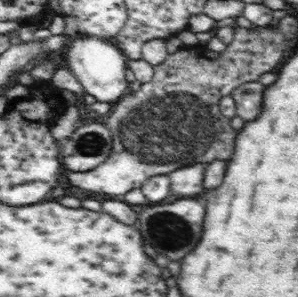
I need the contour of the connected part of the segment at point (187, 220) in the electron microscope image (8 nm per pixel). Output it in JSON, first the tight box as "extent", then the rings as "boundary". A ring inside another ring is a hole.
{"extent":[137,197,205,260],"boundary":[[[191,197],[179,198],[173,203],[163,204],[163,206],[151,206],[145,208],[137,220],[139,220],[139,232],[143,234],[143,240],[151,244],[157,254],[169,258],[169,260],[179,260],[185,254],[189,254],[201,240],[201,230],[203,230],[203,218],[205,218],[205,206]]]}

